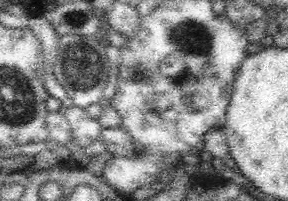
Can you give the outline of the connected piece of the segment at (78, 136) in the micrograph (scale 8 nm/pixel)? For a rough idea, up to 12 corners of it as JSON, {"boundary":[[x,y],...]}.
{"boundary":[[82,108],[62,110],[70,125],[66,146],[89,149],[104,127]]}

